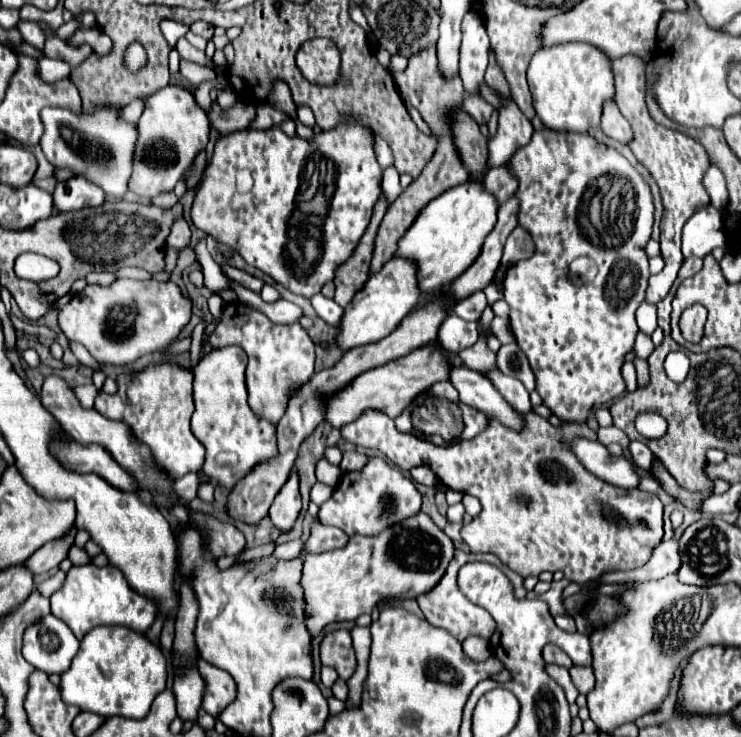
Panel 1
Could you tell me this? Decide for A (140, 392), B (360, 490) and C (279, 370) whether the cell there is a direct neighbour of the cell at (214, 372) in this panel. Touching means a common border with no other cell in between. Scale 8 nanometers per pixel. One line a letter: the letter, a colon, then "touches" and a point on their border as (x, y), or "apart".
A: touches (191, 417)
B: apart
C: touches (245, 380)

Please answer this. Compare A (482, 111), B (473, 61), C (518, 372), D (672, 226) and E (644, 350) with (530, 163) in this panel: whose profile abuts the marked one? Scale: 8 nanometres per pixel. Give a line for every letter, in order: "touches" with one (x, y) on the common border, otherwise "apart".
A: apart
B: apart
C: touches (528, 363)
D: touches (646, 286)
E: touches (635, 340)

